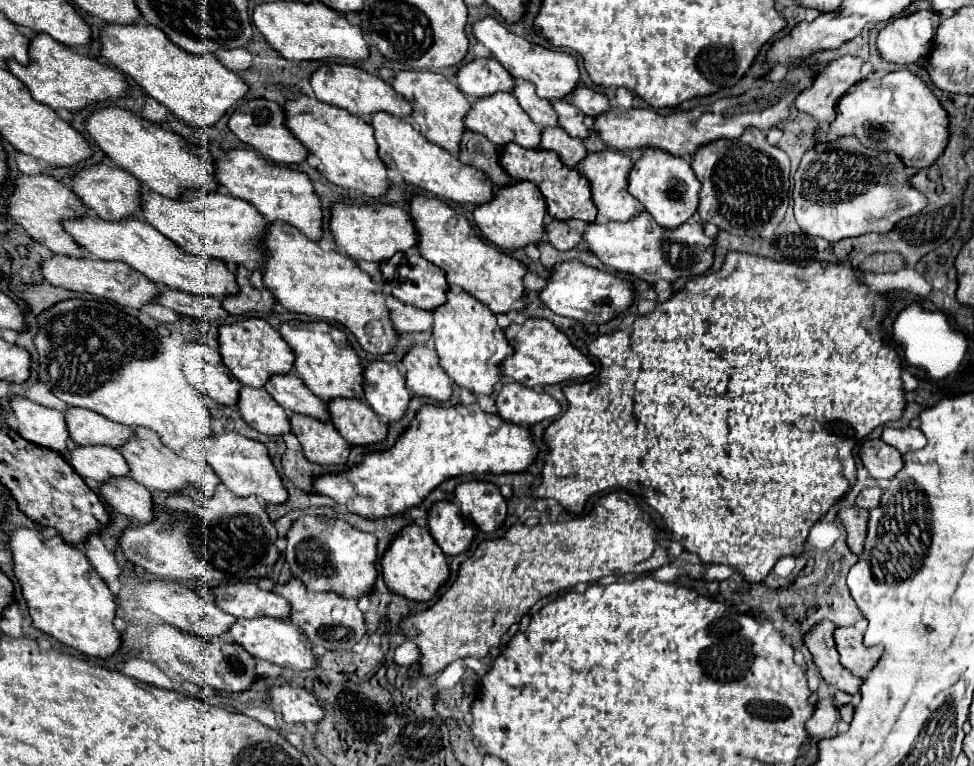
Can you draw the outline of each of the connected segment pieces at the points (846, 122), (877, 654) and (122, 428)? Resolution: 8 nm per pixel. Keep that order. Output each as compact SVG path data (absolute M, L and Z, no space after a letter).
M900 69L888 73L876 81L862 81L848 89L838 105L838 115L832 125L822 125L816 133L818 141L832 141L840 135L856 135L862 145L872 149L888 149L902 157L904 165L924 169L932 165L946 149L950 139L948 113L928 85L910 73Z
M838 627L834 639L838 645L840 663L858 677L866 677L866 673L872 671L874 665L880 661L884 651L880 645L866 647L862 641L864 633L854 627Z
M70 407L66 411L66 425L76 445L108 445L120 449L134 435L130 427L80 407Z

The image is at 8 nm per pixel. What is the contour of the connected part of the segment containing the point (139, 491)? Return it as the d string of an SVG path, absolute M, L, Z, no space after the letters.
M130 477L104 483L102 495L112 509L116 509L126 517L132 517L132 521L140 525L146 525L154 519L152 493Z

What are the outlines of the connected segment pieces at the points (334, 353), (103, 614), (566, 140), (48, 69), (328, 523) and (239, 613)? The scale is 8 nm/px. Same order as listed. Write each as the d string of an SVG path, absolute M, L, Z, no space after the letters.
M290 321L280 327L280 333L284 341L292 347L296 353L296 373L304 381L304 385L324 399L326 403L332 399L358 399L362 397L364 389L364 365L358 359L356 351L348 345L346 335L336 329L330 323L324 321L312 321L312 323L302 323L302 321Z
M16 529L10 535L10 549L14 555L14 573L22 585L24 599L28 603L30 617L34 621L34 627L44 631L46 635L58 639L60 643L78 649L80 653L86 653L90 657L100 657L108 659L112 657L120 645L122 645L122 635L114 627L114 617L116 617L116 603L114 595L108 589L108 585L100 579L96 569L88 563L86 555L82 549L68 545L60 535L52 539L44 539L38 529Z
M560 127L542 131L542 149L558 153L560 161L570 169L574 169L588 155L588 151L584 149L584 143L580 139L570 137Z
M38 33L30 43L30 65L20 65L18 61L8 61L8 71L18 77L30 91L30 95L52 109L68 109L72 113L86 109L88 105L102 101L116 101L128 97L128 81L116 69L100 65L94 59L74 53L68 47L60 47L52 37Z
M304 515L298 521L294 521L286 539L288 547L284 551L284 559L298 581L308 585L318 577L330 579L330 591L346 599L360 599L362 595L370 595L374 591L374 583L378 577L378 539L372 533L358 531L342 519Z
M234 583L214 589L216 605L234 617L276 617L288 619L290 605L274 591L264 591L256 583Z

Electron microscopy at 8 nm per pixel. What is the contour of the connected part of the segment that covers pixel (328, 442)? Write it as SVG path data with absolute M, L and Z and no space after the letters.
M290 415L292 431L302 443L306 459L318 465L346 465L350 455L350 445L340 437L330 421L316 421L314 417Z

